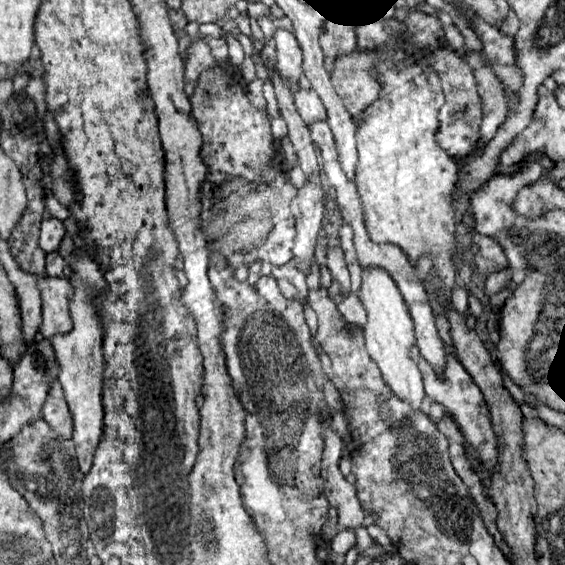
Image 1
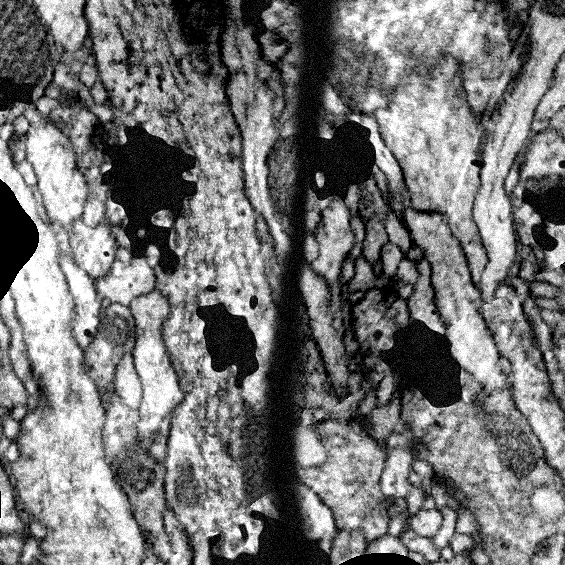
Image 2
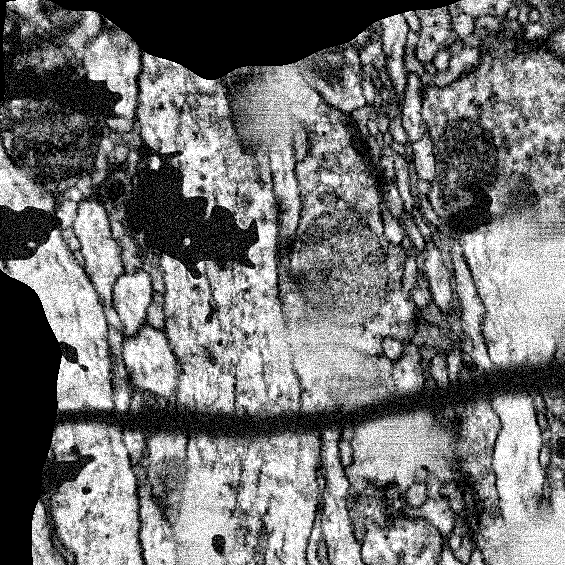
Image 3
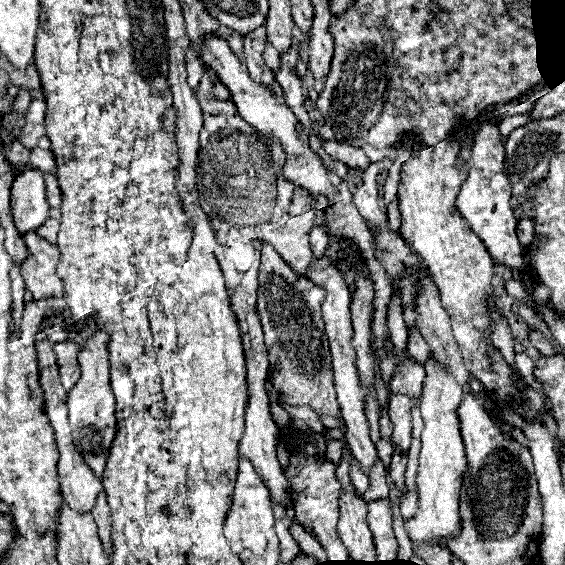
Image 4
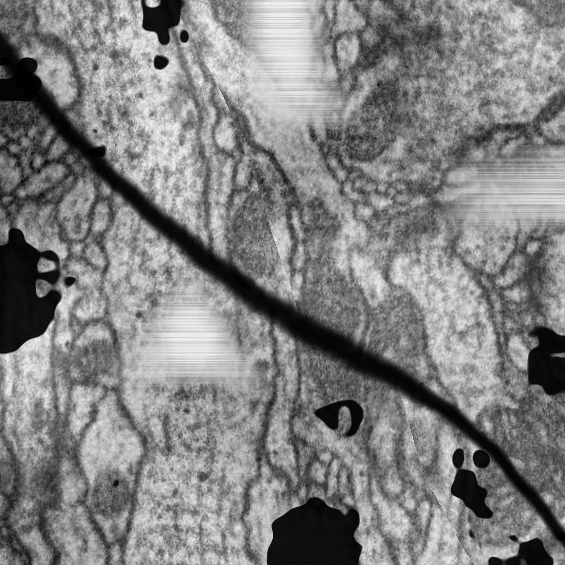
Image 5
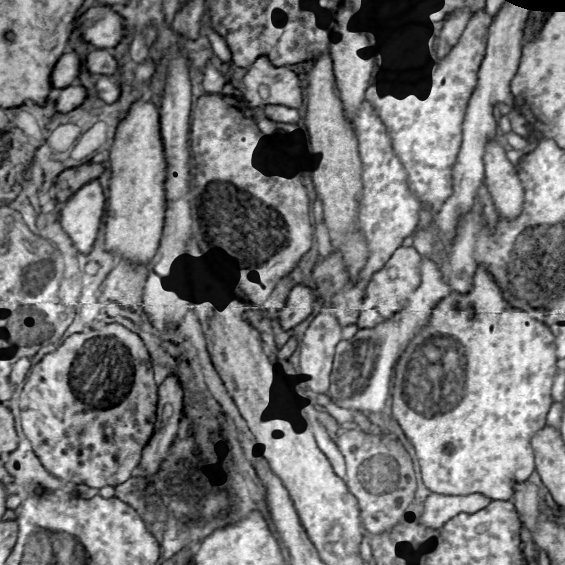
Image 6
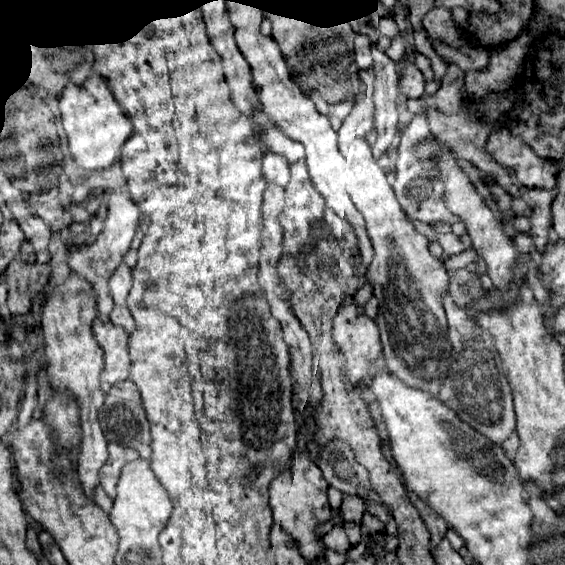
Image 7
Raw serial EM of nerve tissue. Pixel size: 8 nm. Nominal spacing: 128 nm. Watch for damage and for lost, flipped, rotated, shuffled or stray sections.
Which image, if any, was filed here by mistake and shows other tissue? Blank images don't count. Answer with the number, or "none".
6

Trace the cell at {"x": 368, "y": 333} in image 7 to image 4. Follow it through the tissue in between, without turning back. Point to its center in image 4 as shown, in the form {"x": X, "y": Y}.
{"x": 241, "y": 185}

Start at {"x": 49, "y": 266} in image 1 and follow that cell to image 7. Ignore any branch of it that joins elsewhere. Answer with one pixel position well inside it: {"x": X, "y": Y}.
{"x": 120, "y": 316}

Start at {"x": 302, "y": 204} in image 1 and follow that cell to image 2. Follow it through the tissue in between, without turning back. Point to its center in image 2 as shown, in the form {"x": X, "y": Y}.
{"x": 335, "y": 232}

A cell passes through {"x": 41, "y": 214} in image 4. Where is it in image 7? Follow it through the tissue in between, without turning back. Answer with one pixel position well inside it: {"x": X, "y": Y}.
{"x": 100, "y": 260}

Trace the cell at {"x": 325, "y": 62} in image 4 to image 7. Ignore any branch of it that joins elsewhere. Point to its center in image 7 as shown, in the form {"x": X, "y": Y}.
{"x": 412, "y": 82}

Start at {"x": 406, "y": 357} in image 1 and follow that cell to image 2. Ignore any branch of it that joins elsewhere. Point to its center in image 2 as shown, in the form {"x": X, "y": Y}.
{"x": 470, "y": 342}

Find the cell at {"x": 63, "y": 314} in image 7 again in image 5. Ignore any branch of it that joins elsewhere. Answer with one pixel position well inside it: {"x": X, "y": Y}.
{"x": 35, "y": 229}

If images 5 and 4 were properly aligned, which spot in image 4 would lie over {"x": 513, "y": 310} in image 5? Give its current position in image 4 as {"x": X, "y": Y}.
{"x": 521, "y": 279}

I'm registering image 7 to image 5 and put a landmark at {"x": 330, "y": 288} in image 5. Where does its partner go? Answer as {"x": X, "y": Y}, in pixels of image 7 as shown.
{"x": 408, "y": 307}

